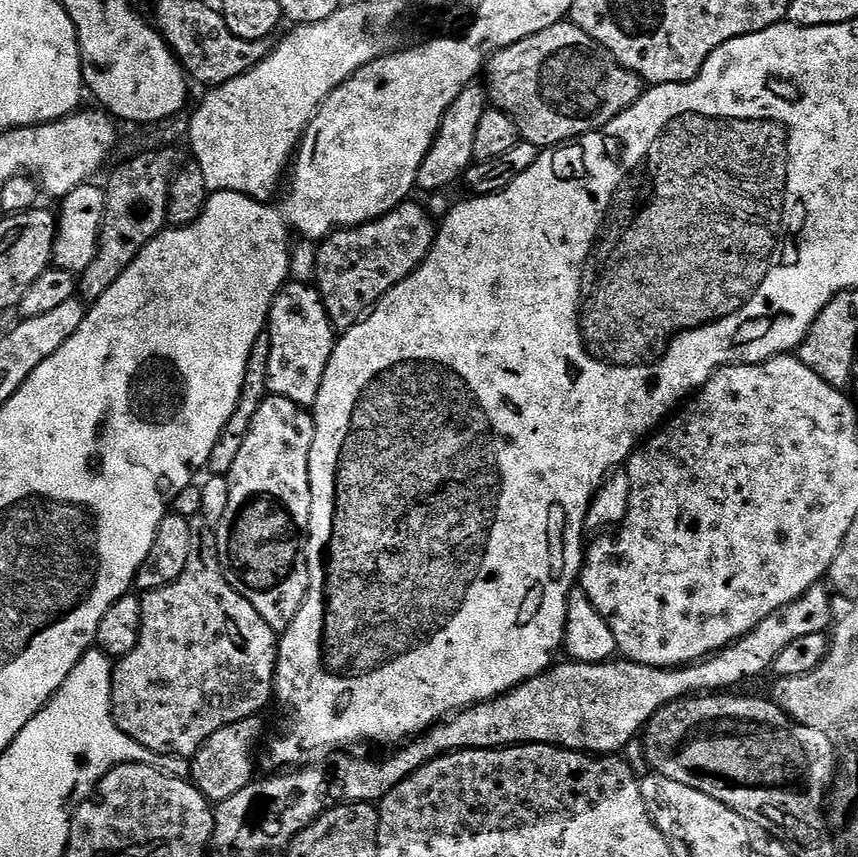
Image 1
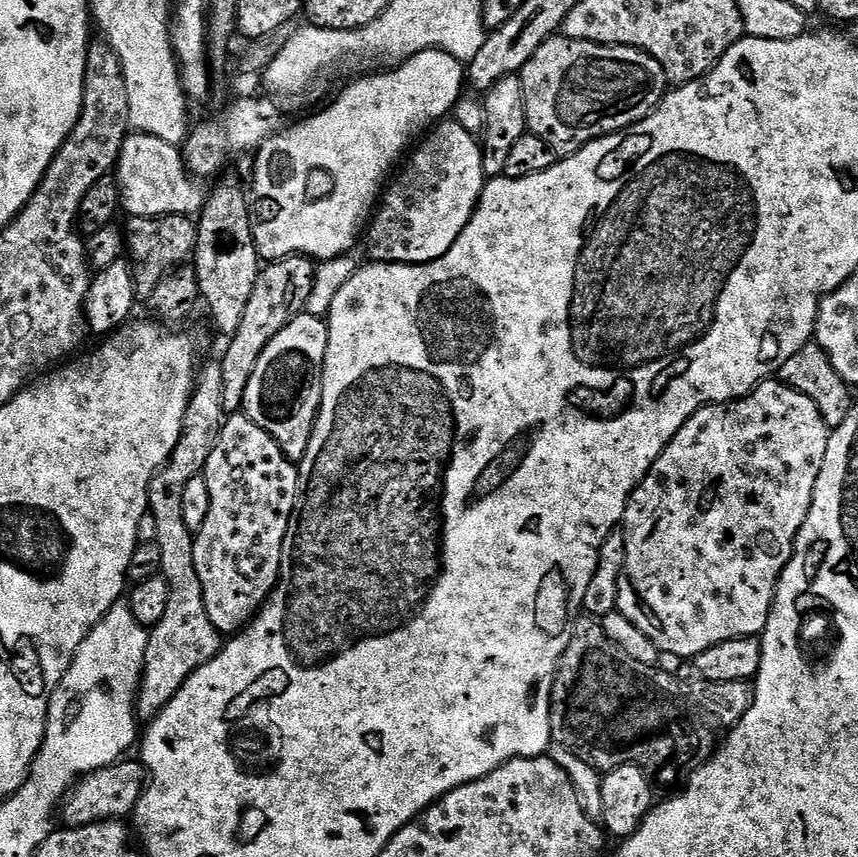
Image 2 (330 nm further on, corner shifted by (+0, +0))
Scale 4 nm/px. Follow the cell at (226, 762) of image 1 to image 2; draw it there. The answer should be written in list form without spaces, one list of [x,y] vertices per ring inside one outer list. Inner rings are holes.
[[[121,759],[115,764],[87,772],[80,777],[64,797],[58,808],[58,816],[67,827],[81,828],[94,822],[113,818],[131,817],[136,804],[146,791],[146,773],[139,759]]]

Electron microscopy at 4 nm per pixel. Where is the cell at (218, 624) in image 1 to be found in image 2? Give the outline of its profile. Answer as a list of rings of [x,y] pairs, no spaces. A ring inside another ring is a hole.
[[[212,362],[199,369],[196,377],[196,387],[192,389],[192,397],[186,406],[184,420],[181,422],[180,436],[177,438],[174,450],[168,460],[154,474],[148,487],[148,514],[154,516],[155,544],[158,554],[162,554],[159,575],[164,577],[166,586],[170,588],[170,598],[166,601],[166,610],[162,613],[162,622],[158,622],[149,631],[144,655],[144,668],[140,671],[140,686],[136,693],[134,711],[141,721],[151,722],[168,704],[170,698],[184,685],[186,678],[196,668],[201,668],[207,660],[220,653],[222,633],[210,622],[206,614],[202,598],[201,583],[194,570],[194,534],[186,526],[182,518],[182,493],[186,490],[186,482],[190,478],[203,473],[206,462],[210,458],[210,450],[214,450],[216,439],[220,436],[220,426],[226,413],[222,406],[222,370],[219,363]]]

